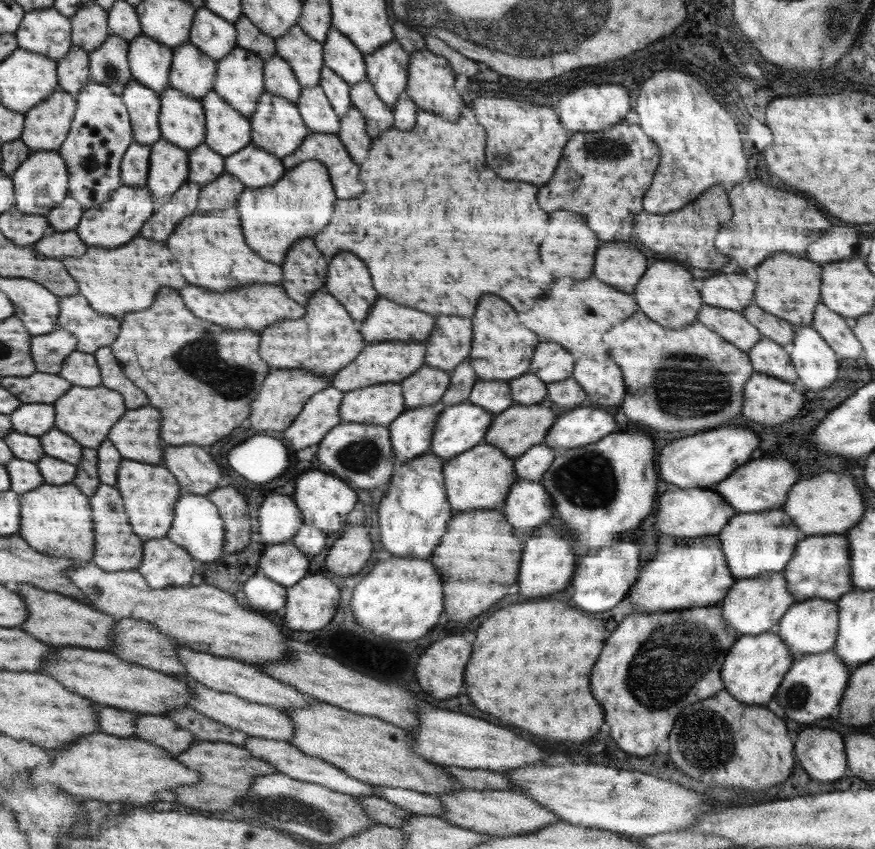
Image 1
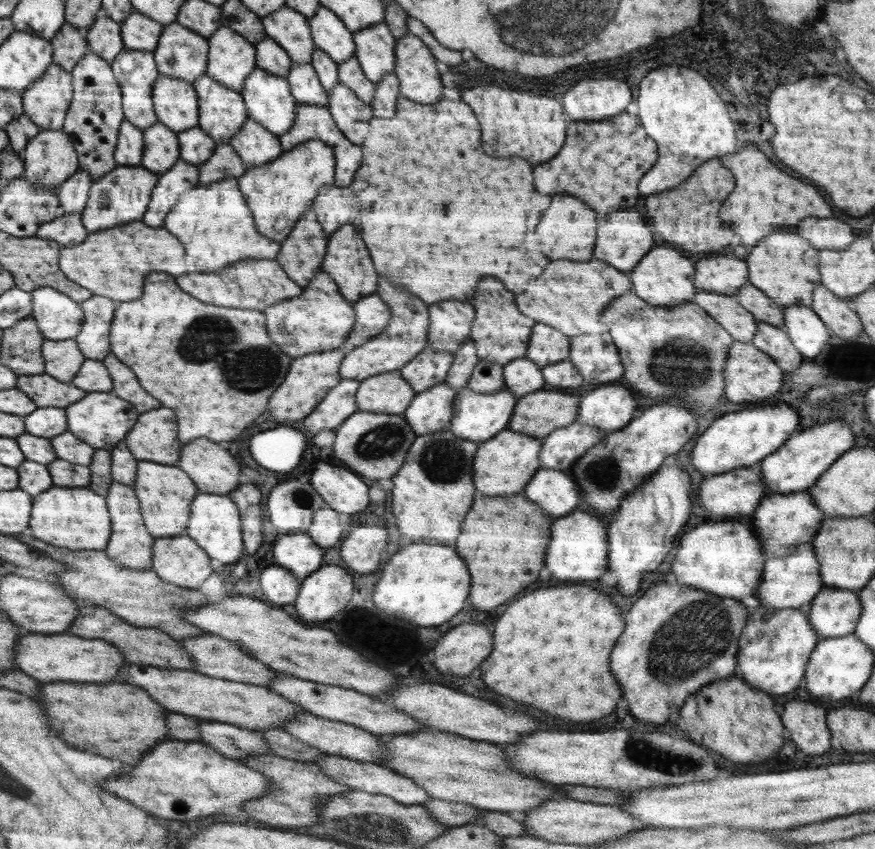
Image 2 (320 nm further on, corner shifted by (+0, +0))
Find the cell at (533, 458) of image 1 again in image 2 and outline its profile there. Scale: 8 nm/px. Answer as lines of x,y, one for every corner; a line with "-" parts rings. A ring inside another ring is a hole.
576,420
568,426
553,430
542,439
539,456
541,468
566,472
590,447
596,446
607,435
596,427
586,426

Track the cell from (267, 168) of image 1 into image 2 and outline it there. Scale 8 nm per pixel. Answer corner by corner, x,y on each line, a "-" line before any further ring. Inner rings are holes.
254,119
246,121
246,128
238,131
234,137
234,150
238,153
246,169
268,164
284,154
280,136
270,132

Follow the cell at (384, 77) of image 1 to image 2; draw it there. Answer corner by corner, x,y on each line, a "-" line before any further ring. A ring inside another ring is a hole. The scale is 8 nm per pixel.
376,23
365,31
353,32
356,39
356,56
366,78
376,84
382,80
384,74
392,73
394,68
394,46
397,46
394,36
390,34
392,30
386,28
386,23

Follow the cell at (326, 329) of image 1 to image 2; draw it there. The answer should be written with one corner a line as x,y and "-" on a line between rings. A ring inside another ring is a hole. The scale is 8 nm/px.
324,270
314,275
300,296
273,304
263,312
270,336
278,340
282,352
296,358
342,346
355,323
353,303
341,295
336,281

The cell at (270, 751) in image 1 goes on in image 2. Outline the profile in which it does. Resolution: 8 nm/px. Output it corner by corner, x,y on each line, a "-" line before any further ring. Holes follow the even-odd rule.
323,753
323,756
318,760
314,760
314,763
321,768
322,773
330,776
330,778
334,779
337,783
347,784
353,789
364,792
393,797
394,800
400,801
405,805
422,805
431,798
426,792
426,789
416,784
410,777
401,775
382,765
370,762
364,763
327,753

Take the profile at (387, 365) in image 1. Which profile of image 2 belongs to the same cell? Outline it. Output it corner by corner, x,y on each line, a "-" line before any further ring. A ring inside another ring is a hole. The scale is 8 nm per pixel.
382,278
382,288
376,292
394,308
390,326
387,326
380,335
373,336
362,344
360,348
354,348
346,356
346,364
342,364
342,376
363,381
368,376
381,375
382,372
398,371
408,364
417,354
426,348
426,334
428,332
428,306
416,298
414,294
406,292
404,288
396,286
394,282

